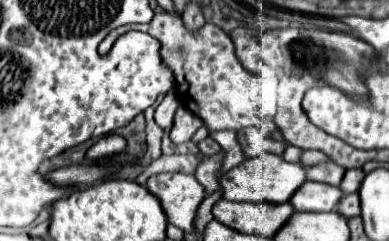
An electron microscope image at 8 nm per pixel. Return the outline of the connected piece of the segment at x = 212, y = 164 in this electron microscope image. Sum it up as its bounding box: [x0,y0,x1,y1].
[195,150,225,196]

